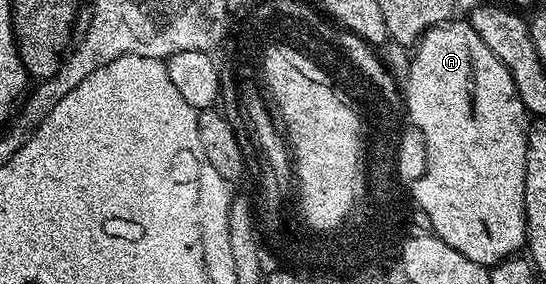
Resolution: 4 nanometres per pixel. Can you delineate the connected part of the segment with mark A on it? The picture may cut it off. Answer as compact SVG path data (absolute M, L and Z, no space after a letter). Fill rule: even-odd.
M450 19L444 25L436 25L421 36L411 53L409 81L403 85L403 105L407 110L408 120L410 117L417 124L417 129L425 140L425 174L414 183L413 197L417 200L416 208L427 211L428 218L431 219L431 230L443 239L443 243L455 247L459 255L467 255L467 259L475 263L492 267L514 256L520 250L517 248L525 245L525 156L530 122L525 121L527 110L523 99L519 99L519 91L515 87L515 79L511 79L511 71L507 71L507 67L499 63L491 47L487 47L487 43L483 43L483 39L475 35L475 27L471 27L468 20L457 20Z

